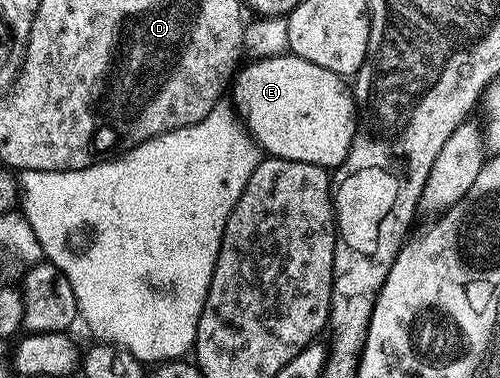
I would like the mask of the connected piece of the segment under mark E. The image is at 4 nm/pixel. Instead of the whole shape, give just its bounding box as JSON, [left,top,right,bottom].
[234,52,356,168]

